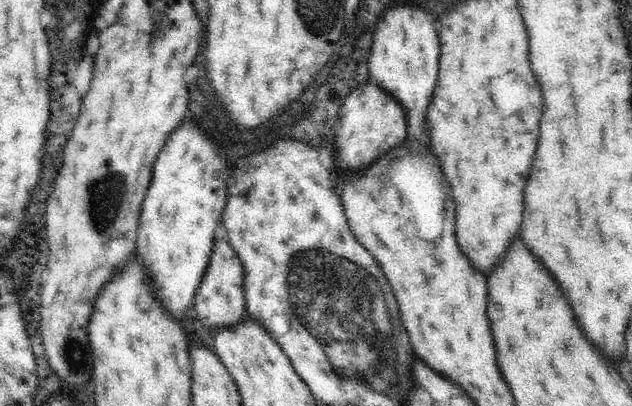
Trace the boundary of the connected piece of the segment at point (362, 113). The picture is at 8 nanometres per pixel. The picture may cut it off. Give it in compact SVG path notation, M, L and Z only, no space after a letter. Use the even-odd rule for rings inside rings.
M366 81L354 88L340 110L340 130L336 132L338 146L338 170L342 174L366 168L370 162L378 160L390 148L406 138L406 114L400 102L390 93L385 93L379 84Z

